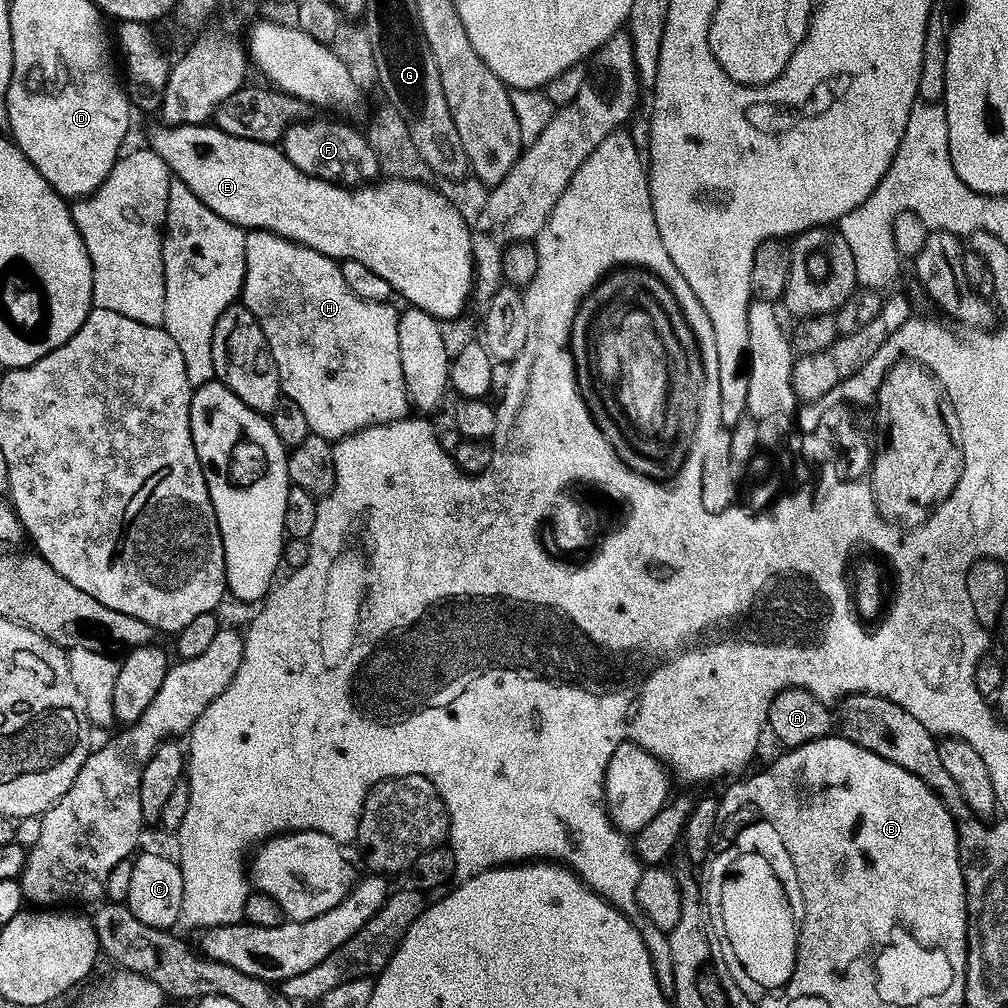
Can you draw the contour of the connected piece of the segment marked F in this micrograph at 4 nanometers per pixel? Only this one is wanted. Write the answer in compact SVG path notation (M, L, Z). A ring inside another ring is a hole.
M305 118L299 124L292 124L284 132L282 150L292 159L294 166L298 166L300 172L311 176L317 176L319 180L326 180L333 184L345 186L363 186L375 181L381 175L378 158L374 156L367 135L363 131L351 128L348 124L335 124L332 120L312 120Z

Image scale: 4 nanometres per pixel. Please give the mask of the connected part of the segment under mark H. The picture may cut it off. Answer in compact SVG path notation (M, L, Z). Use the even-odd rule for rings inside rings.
M249 231L246 235L246 274L242 289L242 302L248 307L250 314L254 314L258 326L262 326L262 334L266 334L266 342L270 346L270 354L274 358L274 366L278 366L281 393L287 399L298 402L311 435L321 436L335 442L368 427L369 424L389 424L395 420L403 420L409 415L410 401L402 372L402 358L398 356L398 322L400 318L397 309L392 309L393 305L388 302L379 304L358 298L358 294L354 294L354 290L350 290L350 286L346 286L346 278L342 278L339 263L332 257L313 248L307 248L304 244L295 244L292 240L275 236L273 232Z

